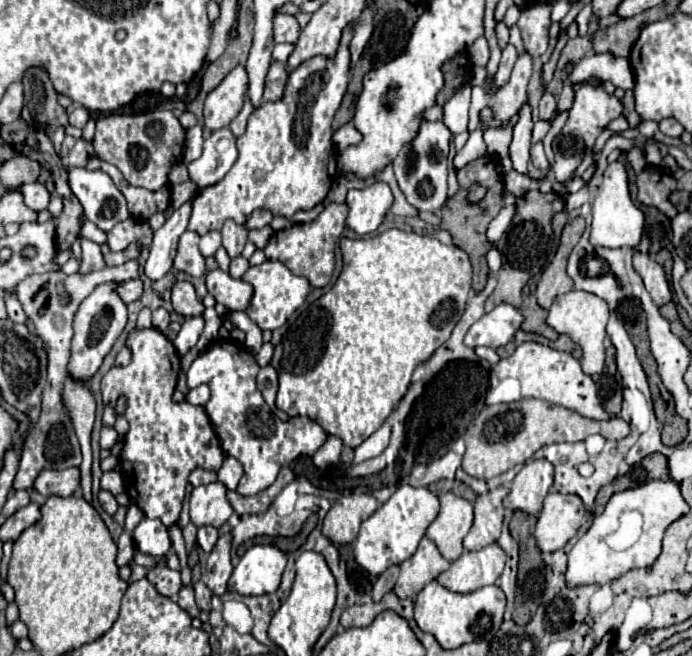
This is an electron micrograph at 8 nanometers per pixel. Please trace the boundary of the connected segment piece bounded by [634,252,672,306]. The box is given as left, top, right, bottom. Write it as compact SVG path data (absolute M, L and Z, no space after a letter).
M634 252L634 270L642 276L650 298L658 306L664 306L672 300L672 290L670 290L670 284L666 280L664 268L658 262L654 262L648 254Z

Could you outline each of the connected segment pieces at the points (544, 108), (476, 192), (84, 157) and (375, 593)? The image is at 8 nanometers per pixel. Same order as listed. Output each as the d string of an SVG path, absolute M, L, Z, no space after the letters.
M544 92L544 96L540 98L540 104L538 104L538 110L540 110L540 114L538 114L540 120L550 120L556 112L556 98L550 92Z
M472 184L472 186L468 188L468 196L466 196L466 198L468 198L472 204L480 204L482 198L486 196L486 192L488 192L486 186L482 186L482 184Z
M80 138L80 140L76 142L76 146L74 146L66 156L62 156L62 162L64 162L66 168L76 168L76 166L86 166L86 162L88 162L92 156L94 156L92 144Z
M390 566L388 570L384 570L384 572L378 576L378 580L374 582L374 588L372 588L372 600L374 600L374 602L380 602L382 596L394 588L396 578L398 578L398 572L400 572L398 566Z

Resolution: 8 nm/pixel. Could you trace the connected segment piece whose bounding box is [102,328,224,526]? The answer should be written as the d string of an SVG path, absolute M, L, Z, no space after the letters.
M132 328L126 338L126 346L132 352L132 360L126 366L112 366L102 378L102 400L106 404L116 404L118 398L126 398L124 418L130 422L130 430L124 438L124 448L120 454L120 472L128 494L134 494L134 502L146 514L146 518L160 518L166 526L178 522L178 514L184 500L184 488L188 476L194 468L218 470L224 462L224 452L214 434L214 428L200 406L192 406L186 400L174 402L172 394L176 388L176 378L180 372L180 356L174 344L156 328Z

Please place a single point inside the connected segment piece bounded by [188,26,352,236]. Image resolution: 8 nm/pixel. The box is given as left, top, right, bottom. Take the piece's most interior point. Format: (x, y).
(286, 162)

